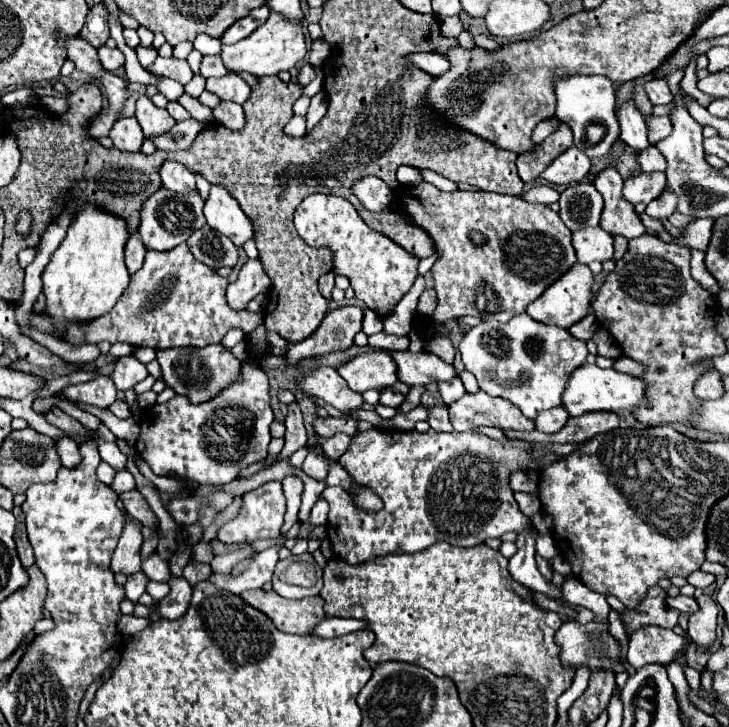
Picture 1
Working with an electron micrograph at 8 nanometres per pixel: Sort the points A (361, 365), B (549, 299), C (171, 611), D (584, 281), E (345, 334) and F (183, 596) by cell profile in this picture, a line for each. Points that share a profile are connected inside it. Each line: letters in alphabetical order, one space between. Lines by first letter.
A
B D
C F
E

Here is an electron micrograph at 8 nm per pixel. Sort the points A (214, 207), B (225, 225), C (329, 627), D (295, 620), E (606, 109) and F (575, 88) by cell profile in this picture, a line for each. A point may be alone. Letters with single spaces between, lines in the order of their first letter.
A B
C
D
E F

